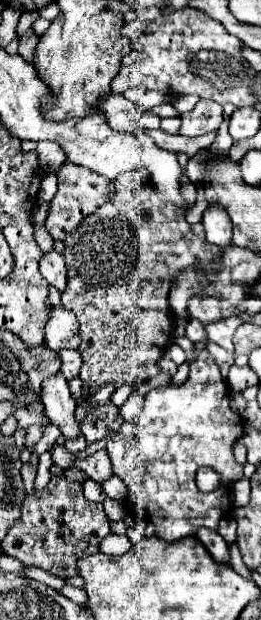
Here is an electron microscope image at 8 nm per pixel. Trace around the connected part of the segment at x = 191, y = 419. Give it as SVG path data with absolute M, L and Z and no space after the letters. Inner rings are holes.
M196 359L190 363L190 375L182 385L156 387L146 395L144 407L132 421L124 421L118 433L108 441L108 455L114 475L118 475L128 487L128 503L136 513L144 515L156 525L156 535L164 541L178 541L194 535L196 527L218 527L218 521L232 509L226 483L242 479L242 465L234 459L234 443L244 435L242 417L230 409L228 387L214 361ZM200 467L212 467L222 477L222 487L204 493L196 485L196 471Z

